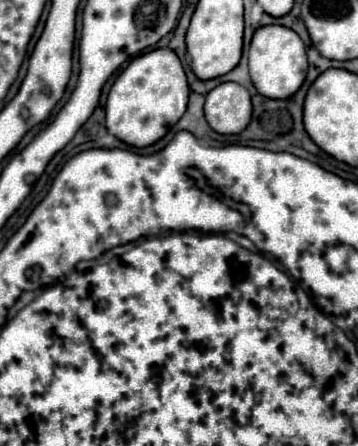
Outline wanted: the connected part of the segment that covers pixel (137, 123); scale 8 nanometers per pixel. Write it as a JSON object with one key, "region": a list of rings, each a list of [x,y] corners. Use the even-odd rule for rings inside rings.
{"region":[[[171,48],[151,50],[147,54],[135,56],[117,76],[105,106],[105,126],[109,134],[129,146],[151,146],[161,140],[167,130],[185,114],[187,98],[189,86],[177,54]]]}

